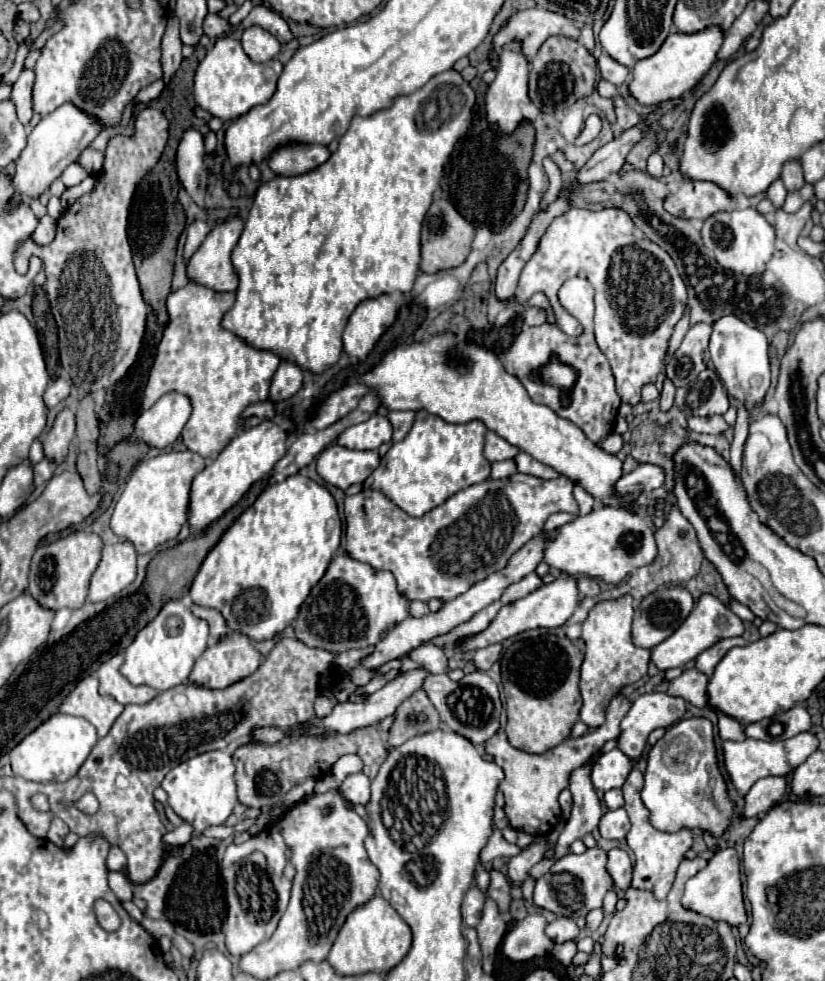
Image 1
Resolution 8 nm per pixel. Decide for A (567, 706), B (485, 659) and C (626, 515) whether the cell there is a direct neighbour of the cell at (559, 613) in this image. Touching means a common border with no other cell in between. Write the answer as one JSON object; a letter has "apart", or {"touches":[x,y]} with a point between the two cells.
{"A":{"touches":[535,628]},"B":{"touches":[487,645]},"C":{"touches":[569,575]}}

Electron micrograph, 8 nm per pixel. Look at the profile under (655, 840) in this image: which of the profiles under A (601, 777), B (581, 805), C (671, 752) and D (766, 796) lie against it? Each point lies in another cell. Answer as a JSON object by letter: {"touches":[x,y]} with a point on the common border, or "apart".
{"A":{"touches":[627,778]},"B":"apart","C":{"touches":[650,815]},"D":"apart"}

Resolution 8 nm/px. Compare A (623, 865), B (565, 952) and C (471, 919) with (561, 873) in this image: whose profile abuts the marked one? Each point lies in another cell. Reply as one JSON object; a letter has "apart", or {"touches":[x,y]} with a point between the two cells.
{"A":{"touches":[607,870]},"B":"apart","C":"apart"}

